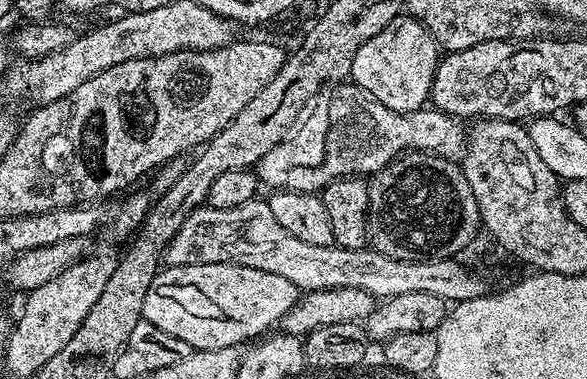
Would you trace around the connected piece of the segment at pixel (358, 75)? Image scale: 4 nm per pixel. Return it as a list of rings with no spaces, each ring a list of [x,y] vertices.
[[[402,16],[391,20],[379,36],[371,36],[371,40],[355,52],[351,78],[387,108],[400,114],[410,114],[430,101],[438,61],[439,47],[431,32],[427,32],[419,20]]]

